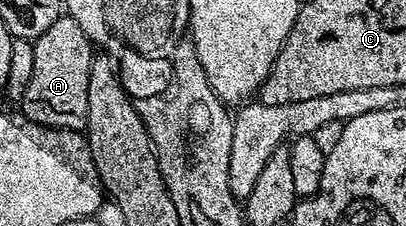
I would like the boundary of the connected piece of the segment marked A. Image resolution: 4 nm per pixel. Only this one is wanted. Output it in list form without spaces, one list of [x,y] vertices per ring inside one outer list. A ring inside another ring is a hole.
[[[60,16],[40,37],[33,39],[36,61],[32,63],[32,80],[20,99],[21,113],[36,124],[53,126],[56,130],[86,129],[88,112],[88,76],[96,50],[84,36],[84,28],[68,16]]]

